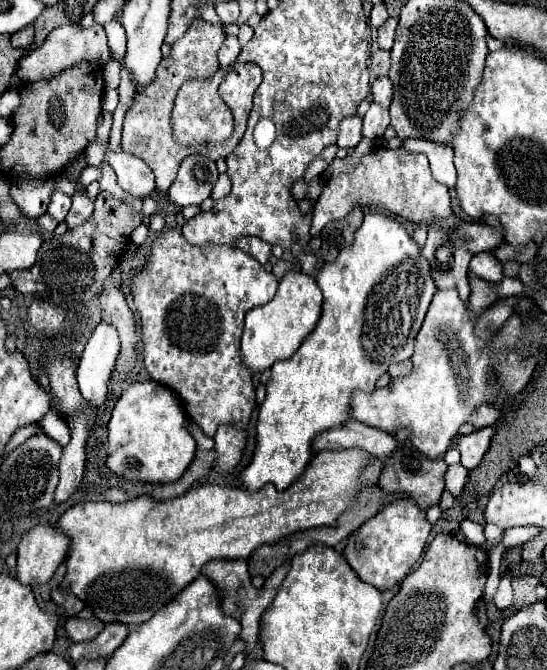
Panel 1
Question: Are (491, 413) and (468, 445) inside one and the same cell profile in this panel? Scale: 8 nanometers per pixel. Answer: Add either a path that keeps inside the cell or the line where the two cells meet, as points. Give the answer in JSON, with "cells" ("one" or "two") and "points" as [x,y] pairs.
{"cells":"two","points":[[458,436],[465,436],[471,434],[472,432],[481,430],[482,428],[487,428],[495,425]]}

